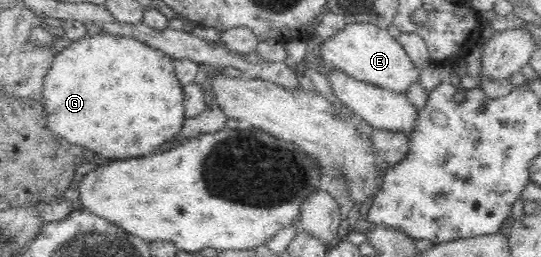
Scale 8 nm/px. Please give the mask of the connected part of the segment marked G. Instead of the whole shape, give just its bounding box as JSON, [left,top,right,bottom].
[41,32,187,161]

